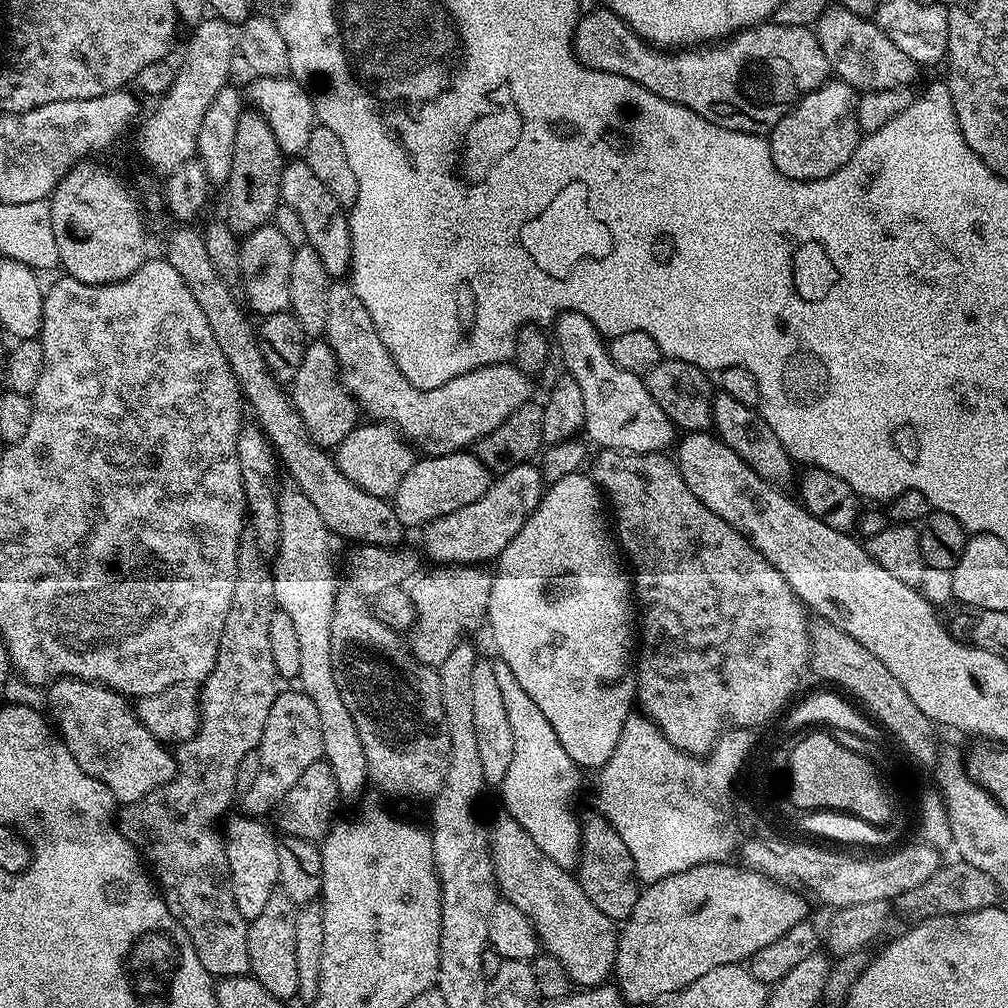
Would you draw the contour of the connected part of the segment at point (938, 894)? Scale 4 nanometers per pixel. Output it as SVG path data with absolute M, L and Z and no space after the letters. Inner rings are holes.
M963 862L945 863L922 886L914 886L914 890L906 890L906 894L897 896L894 901L894 912L905 916L908 922L919 922L938 918L939 916L957 916L974 910L991 908L997 903L998 889L995 882L982 870Z

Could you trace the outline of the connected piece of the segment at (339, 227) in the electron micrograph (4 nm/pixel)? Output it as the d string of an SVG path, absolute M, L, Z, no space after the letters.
M292 158L285 163L280 182L280 199L290 206L290 210L297 212L306 230L308 245L318 253L318 258L322 258L322 266L326 266L329 277L347 277L352 267L352 243L346 210L338 198L334 198L334 194L322 186L322 181L303 158Z

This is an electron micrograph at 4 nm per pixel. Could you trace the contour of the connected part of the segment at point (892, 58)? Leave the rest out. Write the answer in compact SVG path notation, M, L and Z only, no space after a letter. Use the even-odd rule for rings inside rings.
M843 6L829 7L814 31L828 59L829 69L861 93L915 85L916 75L922 72L921 65L902 54L902 50L882 34L875 19L854 14Z

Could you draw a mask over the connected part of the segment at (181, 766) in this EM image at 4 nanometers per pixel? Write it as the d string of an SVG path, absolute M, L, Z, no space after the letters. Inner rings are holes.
M245 531L238 546L234 598L230 602L230 614L226 614L226 626L222 626L218 658L214 662L214 670L210 670L208 677L199 685L200 730L196 736L183 741L177 747L180 749L175 749L176 775L171 782L155 788L138 802L123 805L118 812L121 834L140 853L170 914L174 914L174 918L182 922L186 934L190 934L190 942L194 942L194 950L198 950L198 959L214 978L246 976L250 972L249 921L245 920L238 910L238 902L234 902L230 862L224 849L222 821L229 811L227 808L234 804L234 797L237 795L235 774L238 766L247 751L259 749L260 739L266 730L266 717L270 714L270 706L274 706L278 691L276 667L270 654L270 614L275 611L277 607L272 569L262 554L254 533Z

